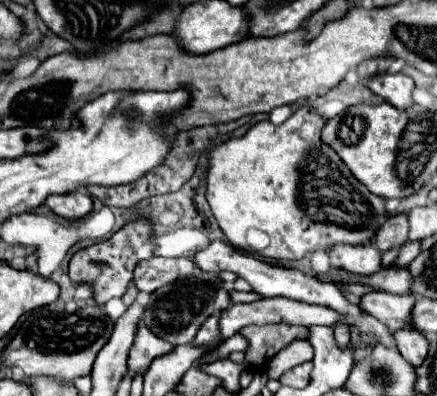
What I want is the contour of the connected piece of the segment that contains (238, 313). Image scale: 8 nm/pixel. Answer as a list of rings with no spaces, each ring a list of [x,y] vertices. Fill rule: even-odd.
[[[263,298],[263,300],[253,302],[253,304],[233,304],[231,308],[223,310],[221,318],[219,318],[219,328],[221,328],[223,338],[231,338],[233,334],[237,334],[241,328],[245,328],[249,324],[301,324],[301,326],[321,324],[321,326],[335,326],[341,320],[343,320],[343,316],[339,316],[339,312],[331,312],[331,308],[313,306],[313,304],[299,304],[299,302],[287,300],[287,298]]]

